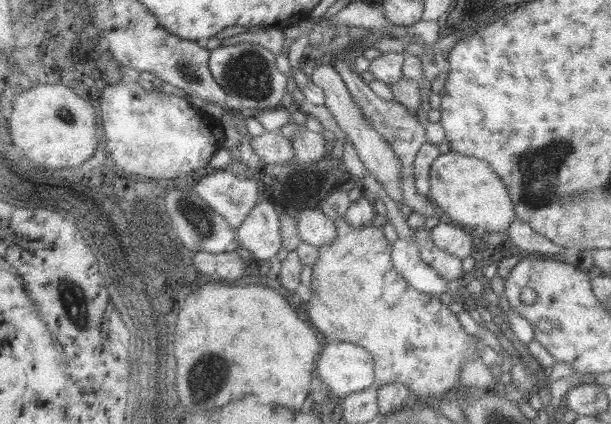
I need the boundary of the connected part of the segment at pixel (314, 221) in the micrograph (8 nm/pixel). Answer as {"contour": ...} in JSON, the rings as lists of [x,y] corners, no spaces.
{"contour":[[[320,209],[301,211],[297,221],[299,238],[314,247],[321,247],[333,242],[337,230],[332,215],[328,216]]]}

